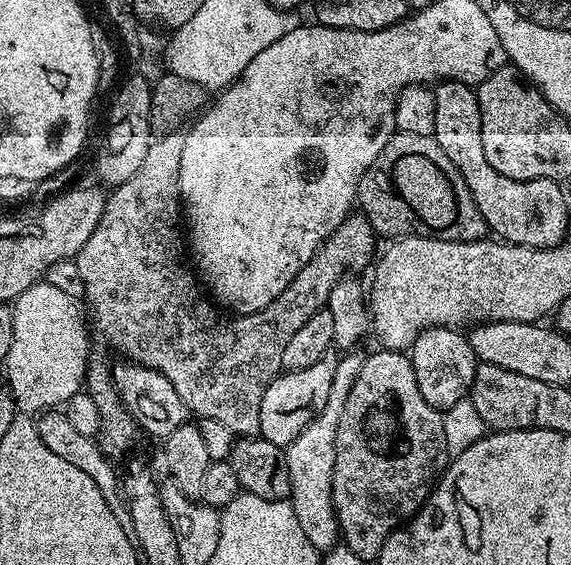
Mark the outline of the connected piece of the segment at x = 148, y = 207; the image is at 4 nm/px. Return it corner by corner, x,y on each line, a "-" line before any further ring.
182,130
174,131
168,135
158,136
158,138
149,145
149,153
145,153
145,157
141,161
141,166
137,168
137,173
133,173
133,177
129,177
129,181
118,184
118,186
112,190
115,192
110,192
110,194
107,195
107,205
103,210
103,216
97,225
97,229
93,229
89,241
85,241
85,245
74,258
77,270
81,273
81,280
84,286
82,298
85,302
87,301
88,308
86,307
86,310
89,312
90,322
93,324
93,327
93,322
95,322
95,327
103,334
104,341
112,343
112,345
123,354
123,357
126,357
130,362
148,367
151,370
157,370
161,374
164,374
176,387
177,393
180,394
180,397
182,397
188,408
190,408
194,414
196,411
196,416
221,421
227,425
228,429
234,432
236,436
255,437
259,435
259,426
261,425
261,397
265,397
265,389
269,389
269,385
274,381
276,375
283,371
281,356
285,353
285,345
289,345
289,340
293,338
293,333
297,333
297,329
301,329
301,325
305,325
305,321
309,321
309,317
313,317
313,313
317,313
326,308
327,302
329,301
329,293
333,289
333,285
337,285
339,280
344,278
346,271
343,270
345,270
346,267
363,267
367,262
370,264
372,260
376,258
377,250
375,251
375,242
377,242
377,236
375,230
371,228
371,222
367,220
366,215
362,213
352,213
348,215
347,220
321,244
319,252
311,258
309,265
305,265
305,269
301,269
301,273
297,273
297,277
293,277
293,281
287,286
285,293
281,293
281,297
277,297
277,301
273,301
269,304
264,311
258,311
252,315
228,317
204,294
189,263
189,268
187,268
187,263
183,260
185,235
184,232
183,235
179,232
179,223
181,227
179,174
181,173
181,152
183,152
184,149
185,134

